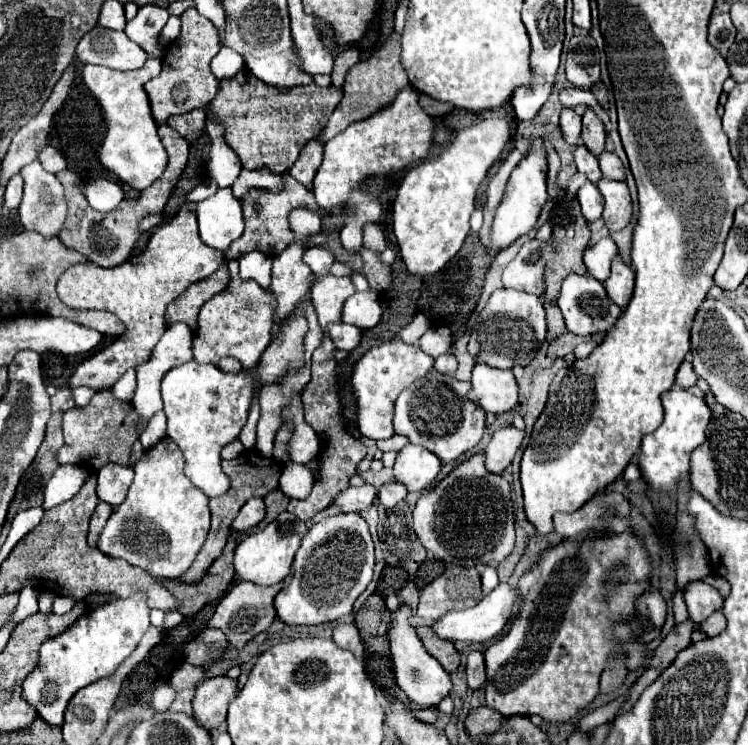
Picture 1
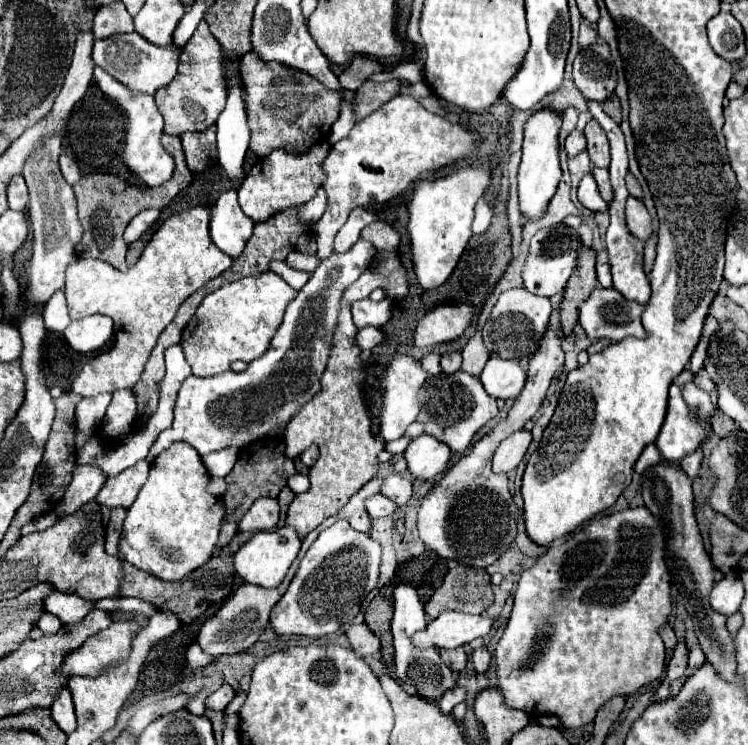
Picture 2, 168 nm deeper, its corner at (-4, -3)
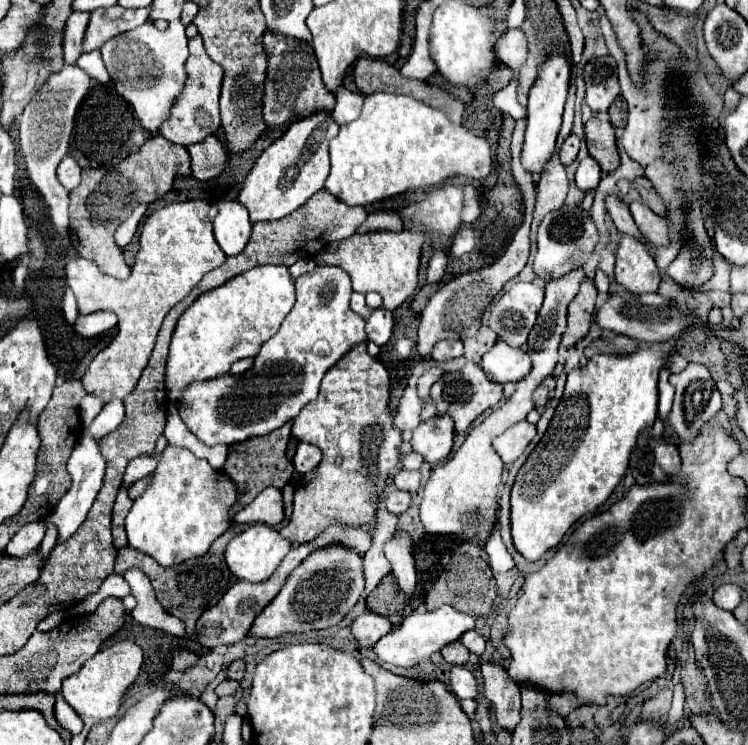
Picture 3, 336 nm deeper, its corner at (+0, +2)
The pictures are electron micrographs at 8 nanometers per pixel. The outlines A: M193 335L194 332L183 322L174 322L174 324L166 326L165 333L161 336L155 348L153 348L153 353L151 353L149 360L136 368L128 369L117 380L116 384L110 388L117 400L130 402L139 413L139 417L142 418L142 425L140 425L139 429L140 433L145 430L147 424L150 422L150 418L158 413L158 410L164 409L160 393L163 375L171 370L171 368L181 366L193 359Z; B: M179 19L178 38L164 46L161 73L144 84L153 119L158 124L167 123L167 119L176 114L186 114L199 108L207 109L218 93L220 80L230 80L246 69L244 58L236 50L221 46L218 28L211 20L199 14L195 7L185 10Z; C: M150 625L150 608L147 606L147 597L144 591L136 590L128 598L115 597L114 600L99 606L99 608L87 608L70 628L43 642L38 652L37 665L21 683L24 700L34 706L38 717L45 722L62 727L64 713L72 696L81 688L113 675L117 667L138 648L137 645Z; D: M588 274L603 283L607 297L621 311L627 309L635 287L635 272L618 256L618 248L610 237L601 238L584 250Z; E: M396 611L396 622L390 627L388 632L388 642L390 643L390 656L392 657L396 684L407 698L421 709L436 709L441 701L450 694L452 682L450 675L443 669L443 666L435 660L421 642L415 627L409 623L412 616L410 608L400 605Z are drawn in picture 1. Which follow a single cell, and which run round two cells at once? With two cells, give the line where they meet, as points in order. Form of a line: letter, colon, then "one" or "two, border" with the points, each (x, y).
A: two, border (136, 368), (135, 387), (131, 402)
B: two, border (221, 46), (209, 62), (210, 71), (219, 81)
C: one
D: two, border (617, 254), (611, 262), (609, 275), (601, 282)
E: one

